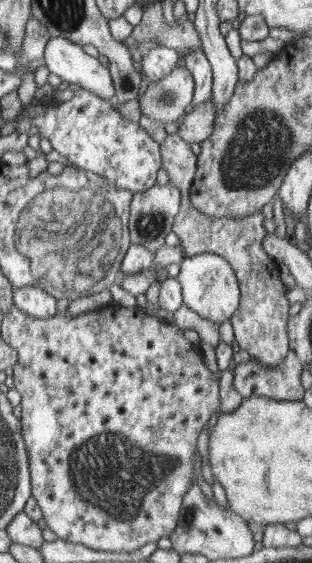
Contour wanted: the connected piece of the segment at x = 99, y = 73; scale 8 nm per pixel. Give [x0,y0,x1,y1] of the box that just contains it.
[44,37,115,101]

